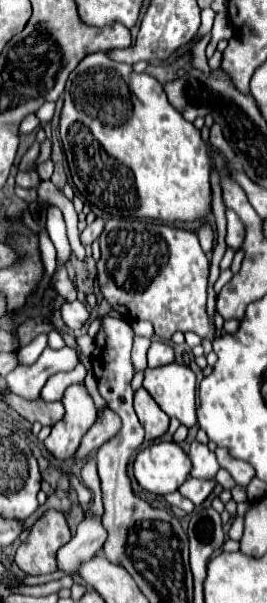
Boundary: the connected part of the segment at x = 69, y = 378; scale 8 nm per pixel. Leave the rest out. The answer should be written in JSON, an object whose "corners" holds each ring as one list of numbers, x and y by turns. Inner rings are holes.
{"corners":[[81,364,81,371,73,370,49,377,47,383,45,383,45,387,41,389,41,399,47,401,47,403,49,403,49,401,61,401,63,391,70,385,73,385,73,383,77,383,80,379,80,375,81,382,83,382,87,375,87,370,83,364]]}

